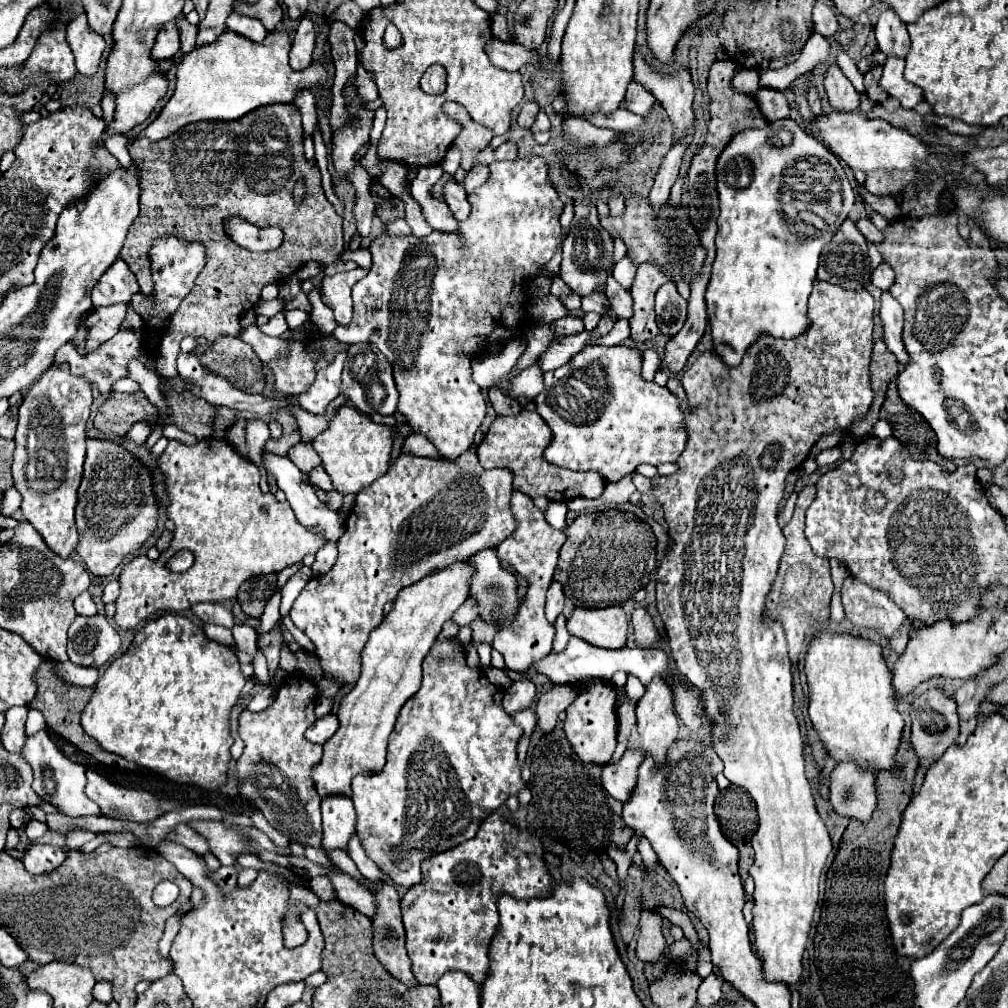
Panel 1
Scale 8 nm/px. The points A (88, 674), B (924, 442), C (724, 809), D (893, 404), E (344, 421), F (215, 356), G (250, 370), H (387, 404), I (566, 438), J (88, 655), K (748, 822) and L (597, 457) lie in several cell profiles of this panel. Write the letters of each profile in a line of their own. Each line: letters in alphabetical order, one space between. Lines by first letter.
A
B D
C K
E
F G
H
I L
J

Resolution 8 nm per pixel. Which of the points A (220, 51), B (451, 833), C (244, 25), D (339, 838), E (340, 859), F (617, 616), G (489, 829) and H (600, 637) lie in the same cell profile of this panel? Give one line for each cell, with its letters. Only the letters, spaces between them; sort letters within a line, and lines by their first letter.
A
B
C
D
E
F H
G

